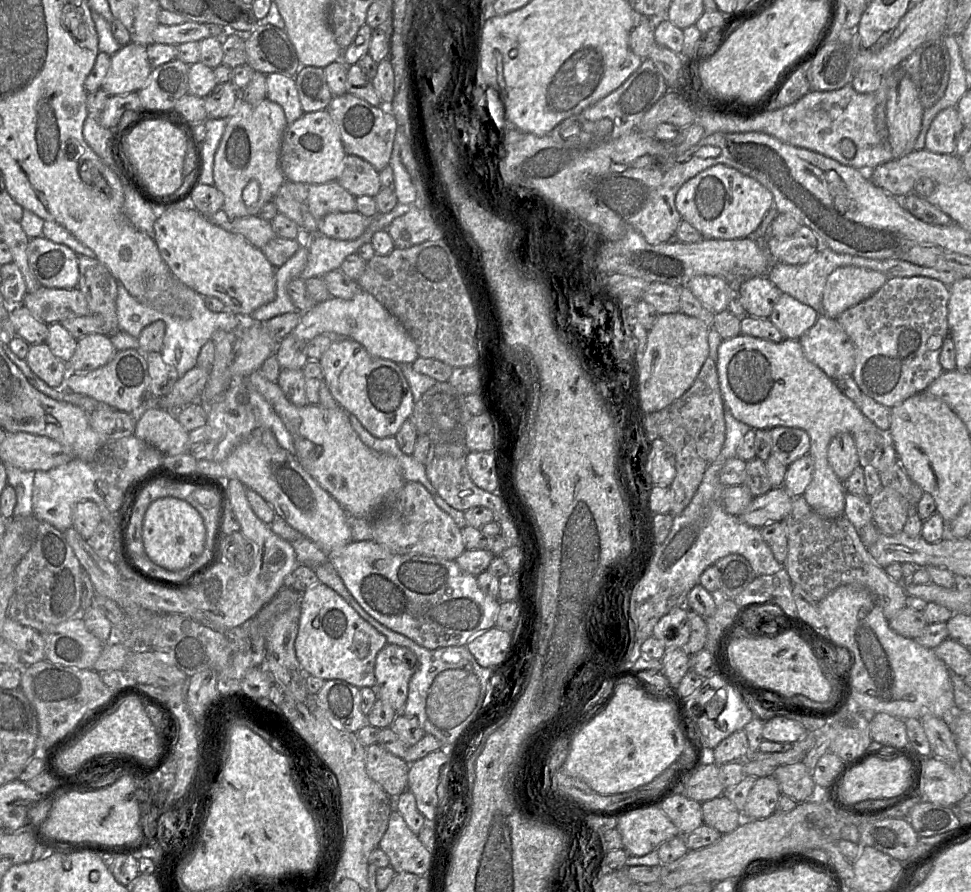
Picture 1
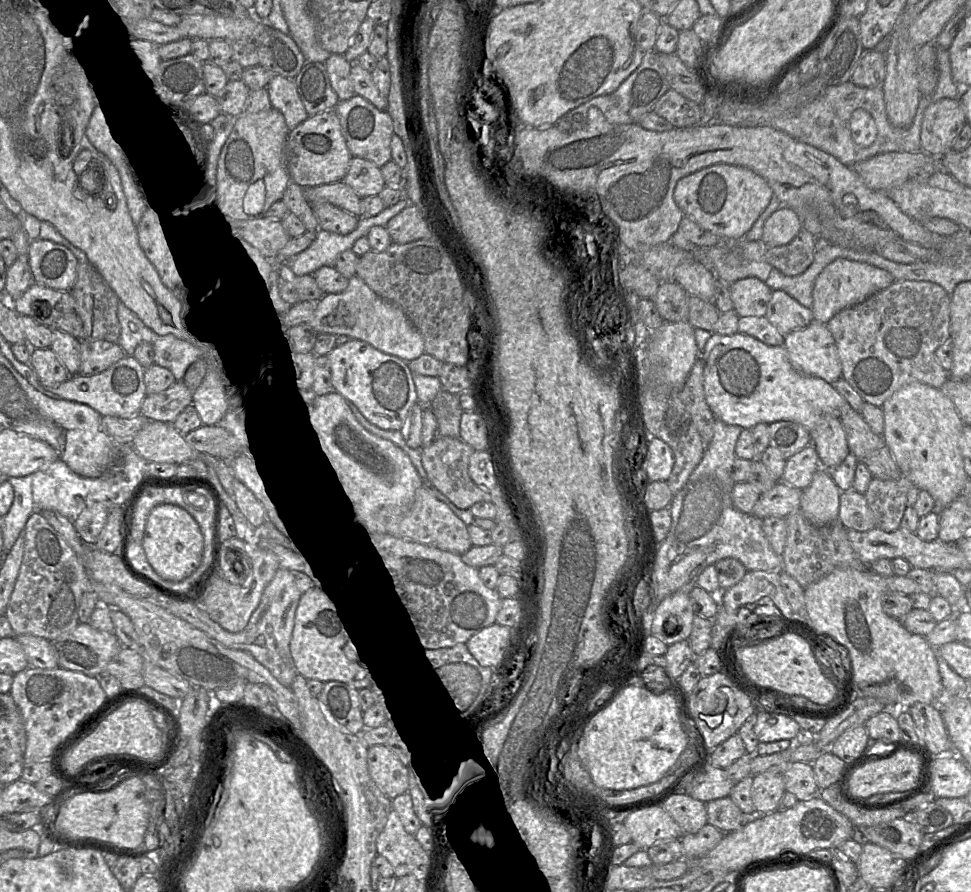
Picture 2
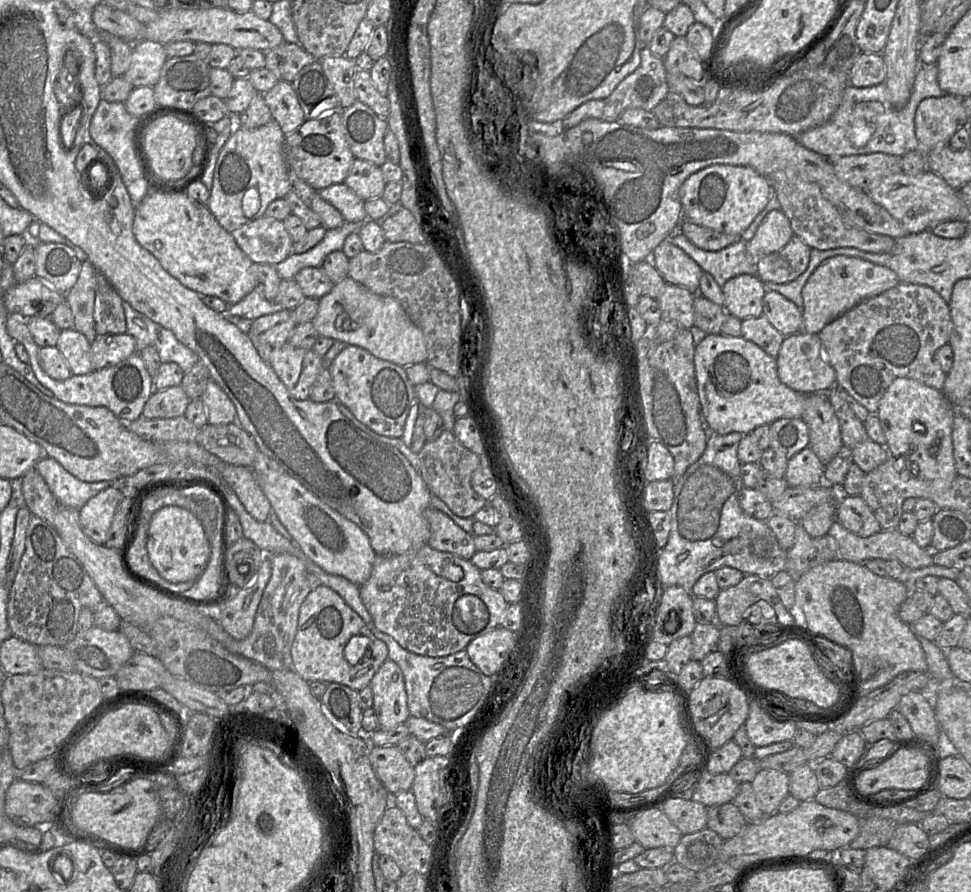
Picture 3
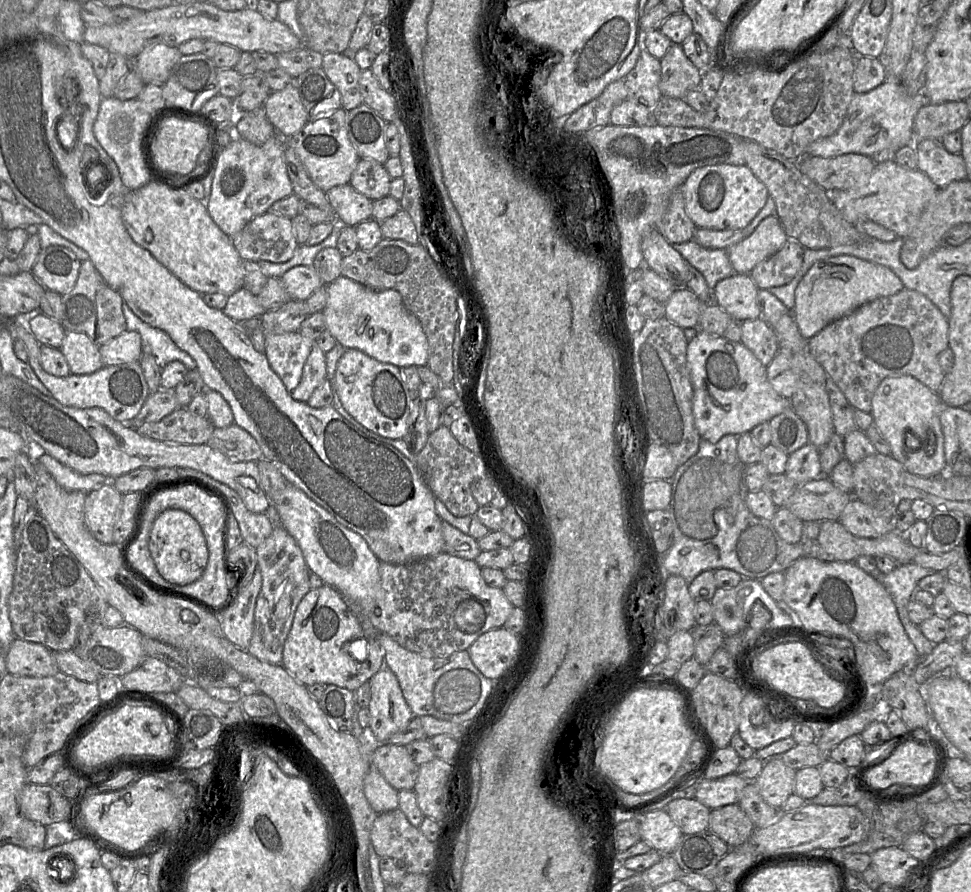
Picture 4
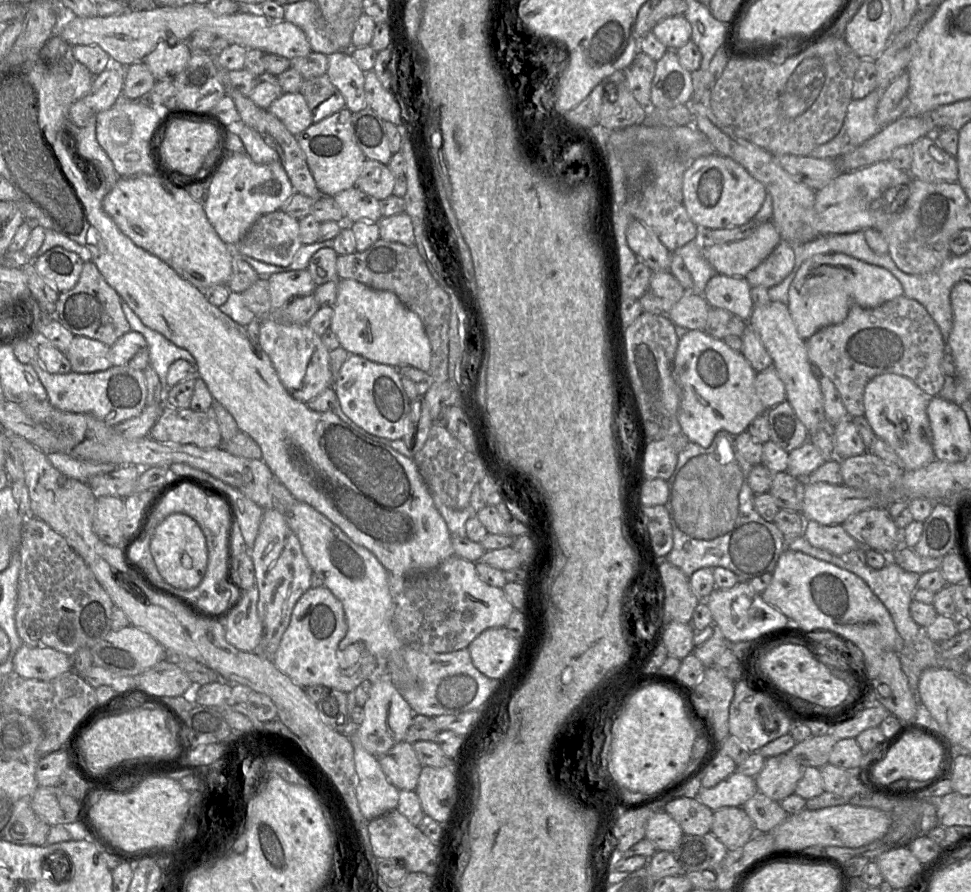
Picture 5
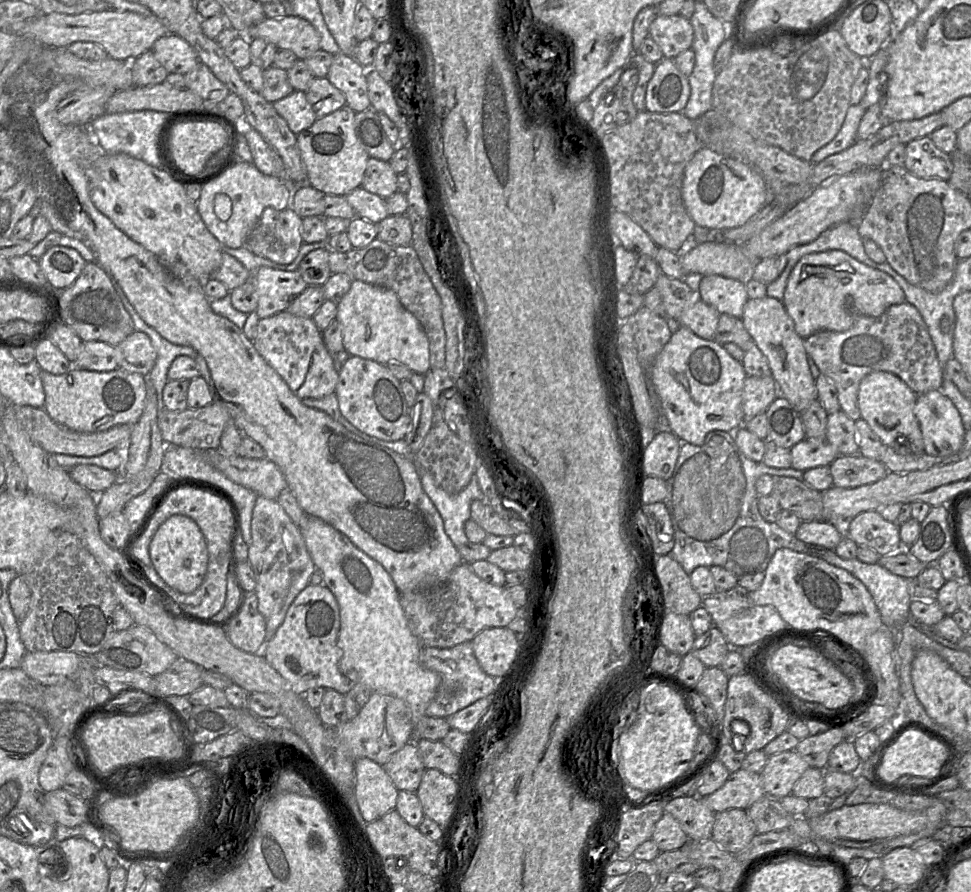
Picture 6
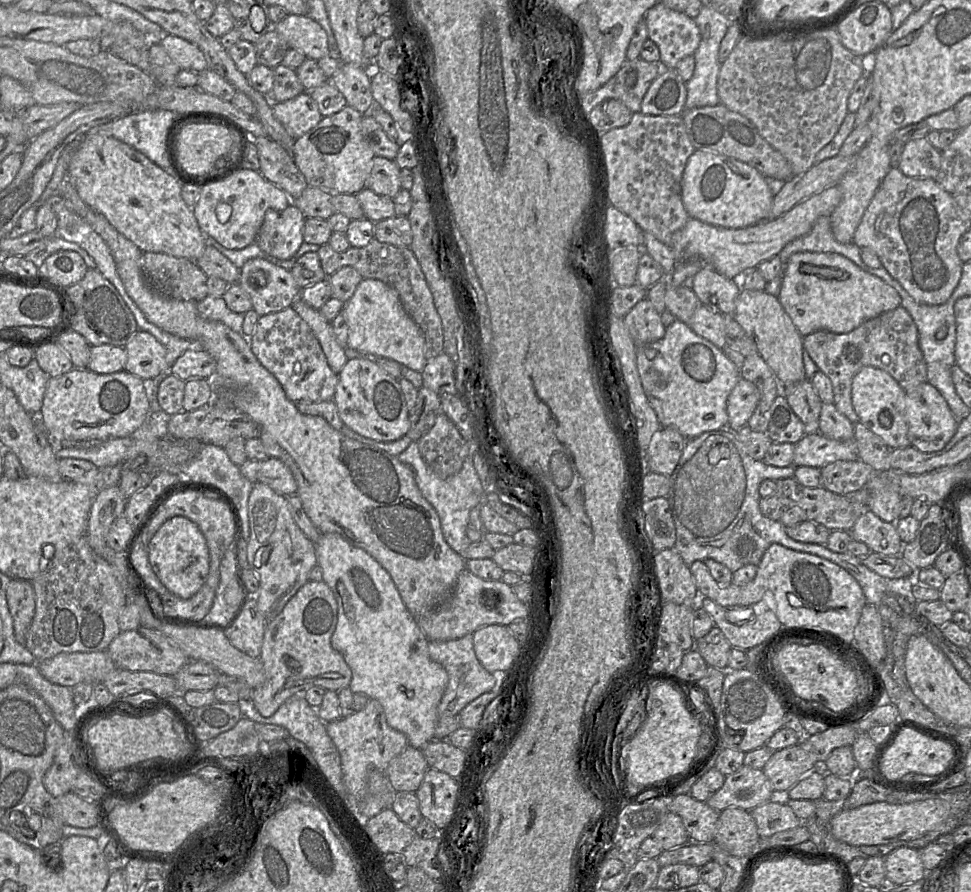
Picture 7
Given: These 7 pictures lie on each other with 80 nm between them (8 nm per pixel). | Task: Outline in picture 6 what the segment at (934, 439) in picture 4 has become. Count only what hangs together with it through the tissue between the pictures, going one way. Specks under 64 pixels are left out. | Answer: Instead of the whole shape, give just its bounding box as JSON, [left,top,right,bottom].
[859,371,924,455]

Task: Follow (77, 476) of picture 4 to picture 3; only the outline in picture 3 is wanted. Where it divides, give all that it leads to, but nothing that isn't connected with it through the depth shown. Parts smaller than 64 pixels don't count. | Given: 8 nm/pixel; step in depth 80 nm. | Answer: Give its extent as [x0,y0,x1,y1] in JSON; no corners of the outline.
[36,456,112,509]

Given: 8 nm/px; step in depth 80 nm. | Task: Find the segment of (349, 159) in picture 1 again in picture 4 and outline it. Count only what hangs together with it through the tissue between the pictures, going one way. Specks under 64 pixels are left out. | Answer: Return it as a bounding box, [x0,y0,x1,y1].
[349,159,391,201]

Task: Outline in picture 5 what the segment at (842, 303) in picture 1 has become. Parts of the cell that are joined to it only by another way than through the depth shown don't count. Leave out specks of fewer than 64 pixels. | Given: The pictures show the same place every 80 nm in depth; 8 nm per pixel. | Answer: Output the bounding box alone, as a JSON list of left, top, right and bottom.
[787,253,904,340]

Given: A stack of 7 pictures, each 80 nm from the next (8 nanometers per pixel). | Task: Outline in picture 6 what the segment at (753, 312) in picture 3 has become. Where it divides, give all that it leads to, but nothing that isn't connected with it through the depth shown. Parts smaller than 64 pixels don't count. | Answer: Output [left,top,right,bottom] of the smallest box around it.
[697,275,749,318]

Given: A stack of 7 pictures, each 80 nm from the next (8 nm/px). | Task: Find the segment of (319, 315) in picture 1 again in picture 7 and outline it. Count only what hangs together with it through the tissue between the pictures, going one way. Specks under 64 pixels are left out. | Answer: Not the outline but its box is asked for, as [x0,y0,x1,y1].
[342,279,427,372]

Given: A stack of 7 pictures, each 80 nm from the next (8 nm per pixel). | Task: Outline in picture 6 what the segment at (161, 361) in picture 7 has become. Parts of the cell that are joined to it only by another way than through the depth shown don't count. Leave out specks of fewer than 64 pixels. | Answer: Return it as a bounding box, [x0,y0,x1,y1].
[115,331,157,377]

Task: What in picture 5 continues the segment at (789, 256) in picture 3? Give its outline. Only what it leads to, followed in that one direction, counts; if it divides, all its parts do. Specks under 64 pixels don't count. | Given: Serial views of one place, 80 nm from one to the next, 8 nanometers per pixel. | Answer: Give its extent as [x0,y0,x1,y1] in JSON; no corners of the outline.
[746,243,795,288]

